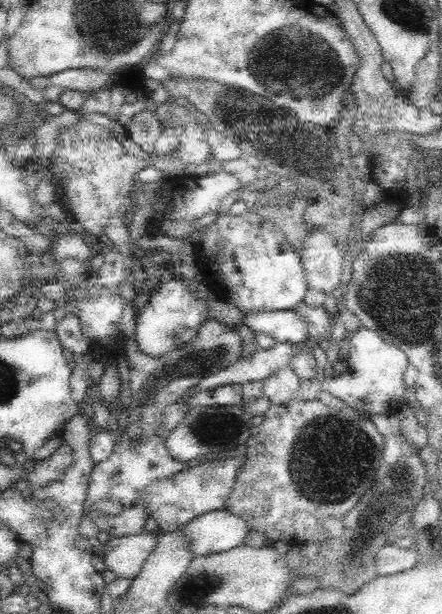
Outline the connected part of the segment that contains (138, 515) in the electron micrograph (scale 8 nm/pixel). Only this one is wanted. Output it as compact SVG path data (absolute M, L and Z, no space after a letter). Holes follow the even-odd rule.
M138 274L125 278L117 293L124 300L120 328L123 330L125 356L129 361L129 406L124 409L126 414L122 422L117 424L116 445L111 456L107 460L95 464L91 470L87 499L83 507L84 516L90 518L94 527L108 532L111 537L123 537L144 532L143 527L150 517L144 505L145 487L153 480L170 477L190 468L188 462L181 462L169 454L165 438L161 434L162 412L177 399L189 395L201 379L237 362L243 352L243 344L237 330L231 330L229 326L225 326L217 320L207 319L199 326L193 342L169 352L160 359L144 354L139 349L135 338L136 316L133 307L135 306L135 288L139 282L138 278ZM109 498L121 502L123 508L119 514L101 515L93 507L96 501Z

